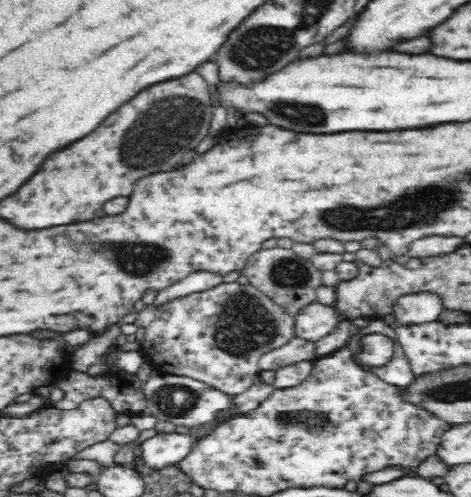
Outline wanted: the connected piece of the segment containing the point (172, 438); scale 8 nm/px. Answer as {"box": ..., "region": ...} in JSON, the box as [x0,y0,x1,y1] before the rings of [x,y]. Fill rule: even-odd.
{"box":[140,432,197,468],"region":[[[156,432],[154,437],[144,440],[140,444],[142,457],[150,467],[164,468],[168,465],[177,465],[185,456],[190,454],[197,440],[190,434],[169,434]]]}

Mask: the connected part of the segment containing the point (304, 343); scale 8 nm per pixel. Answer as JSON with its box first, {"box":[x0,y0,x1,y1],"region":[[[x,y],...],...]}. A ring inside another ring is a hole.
{"box":[258,336,318,371],"region":[[[295,336],[286,344],[262,355],[258,364],[262,370],[276,371],[296,362],[313,362],[318,358],[315,342]]]}

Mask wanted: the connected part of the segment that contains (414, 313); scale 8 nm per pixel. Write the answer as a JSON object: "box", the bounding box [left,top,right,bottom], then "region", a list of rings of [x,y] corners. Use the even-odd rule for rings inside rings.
{"box":[392,292,444,324],"region":[[[418,292],[398,298],[397,304],[393,306],[392,317],[400,323],[425,324],[437,321],[444,309],[442,295]]]}

